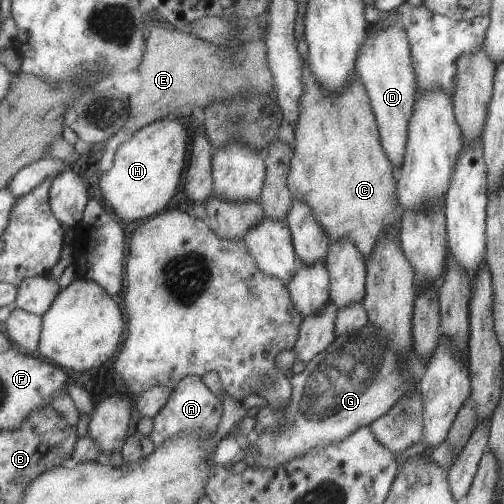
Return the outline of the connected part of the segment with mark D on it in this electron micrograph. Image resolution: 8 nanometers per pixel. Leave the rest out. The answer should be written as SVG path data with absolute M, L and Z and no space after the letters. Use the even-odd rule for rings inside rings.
M379 12L379 19L374 23L369 23L365 28L367 36L363 38L357 58L355 58L354 72L359 76L359 81L363 84L373 116L375 117L379 140L387 160L395 170L398 170L403 162L403 152L405 152L405 140L407 140L407 122L413 112L413 102L415 102L416 78L411 62L411 54L408 45L408 38L405 30L397 26L397 18L391 18L391 24L385 26L385 18L388 12ZM373 28L383 28L369 36Z

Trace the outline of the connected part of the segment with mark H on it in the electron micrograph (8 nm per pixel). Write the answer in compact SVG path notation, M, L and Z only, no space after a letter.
M178 118L159 119L136 129L128 141L118 145L113 154L111 168L103 172L98 180L97 185L103 204L124 224L127 220L137 220L140 223L147 217L159 213L175 194L175 188L181 180L185 166L185 152L187 152L187 132L179 124Z

